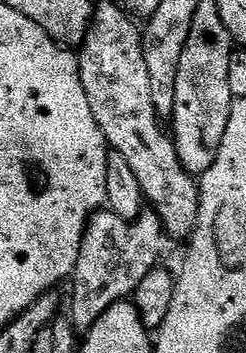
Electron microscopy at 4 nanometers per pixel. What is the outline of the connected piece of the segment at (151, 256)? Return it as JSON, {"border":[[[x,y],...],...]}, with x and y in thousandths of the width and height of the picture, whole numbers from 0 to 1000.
{"border":[[[415,589],[358,620],[285,790],[293,833],[276,890],[313,949],[354,946],[431,873],[549,830],[581,785],[638,756],[667,686],[675,666],[654,626],[614,595],[573,598],[545,620],[512,620]]]}

